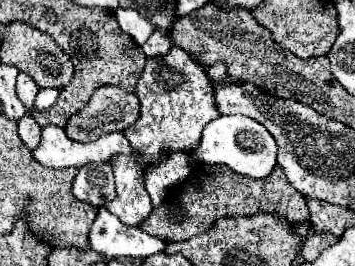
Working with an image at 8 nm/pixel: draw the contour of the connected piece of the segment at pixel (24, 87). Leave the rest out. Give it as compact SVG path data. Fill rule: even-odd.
M24 73L18 75L18 81L16 81L16 95L18 95L18 99L26 105L26 109L32 107L38 89L40 89L40 87L36 87L36 83L34 83L28 75L24 75Z

